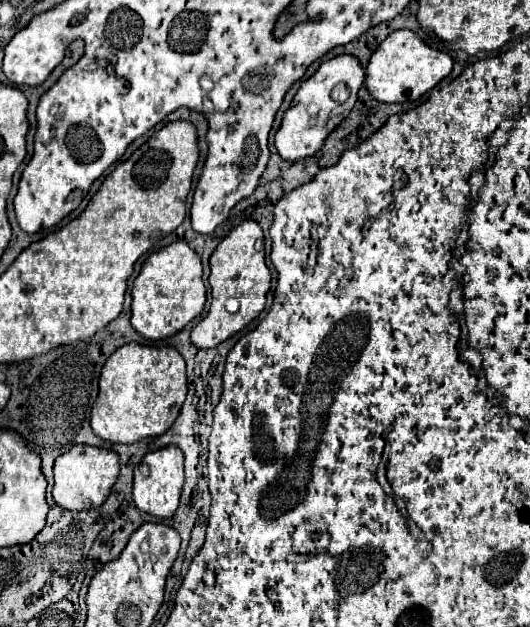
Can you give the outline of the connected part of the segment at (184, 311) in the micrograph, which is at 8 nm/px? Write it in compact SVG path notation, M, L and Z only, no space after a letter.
M176 241L152 253L132 289L132 327L148 339L166 339L182 331L186 323L198 317L206 303L206 287L202 283L200 257L184 243Z

